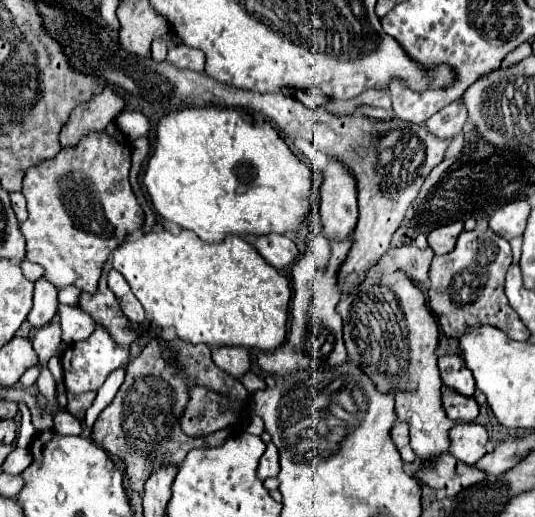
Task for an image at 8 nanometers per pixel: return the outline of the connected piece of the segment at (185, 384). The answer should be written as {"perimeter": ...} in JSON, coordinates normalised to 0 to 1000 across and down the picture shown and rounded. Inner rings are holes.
{"perimeter":[[[303,652],[284,656],[265,683],[239,702],[236,733],[213,768],[213,776],[183,803],[176,818],[172,849],[206,880],[224,884],[236,896],[236,923],[243,946],[258,957],[269,954],[269,934],[288,907],[329,899],[336,903],[351,872],[374,865],[411,865],[434,838],[449,834],[449,818],[434,822],[430,838],[426,826],[400,834],[385,845],[351,845],[336,826],[336,803],[355,772],[355,752],[378,745],[407,764],[419,764],[449,783],[464,783],[464,756],[449,741],[449,733],[422,725],[396,702],[393,671],[389,667],[351,667],[340,656],[325,652],[321,663],[307,660]],[[318,679],[318,694],[307,683]]]}

